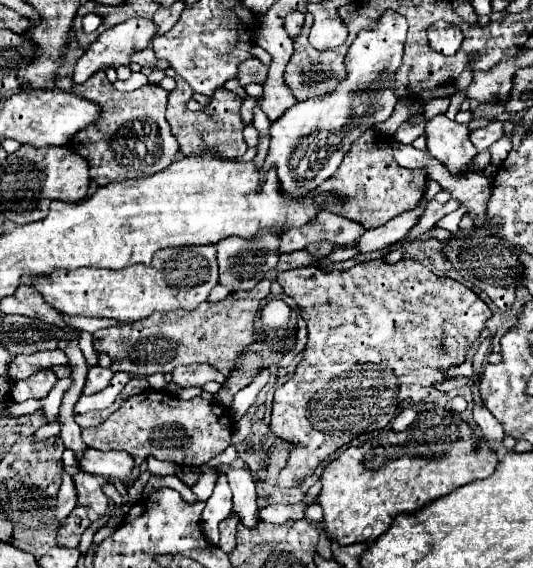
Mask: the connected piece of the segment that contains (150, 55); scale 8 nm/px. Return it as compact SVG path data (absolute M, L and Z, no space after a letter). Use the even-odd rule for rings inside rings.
M146 48L146 50L138 52L138 54L134 54L132 62L138 62L140 66L150 66L150 68L154 68L154 66L156 66L156 62L158 62L158 58L154 56L154 52L152 52L150 48Z

